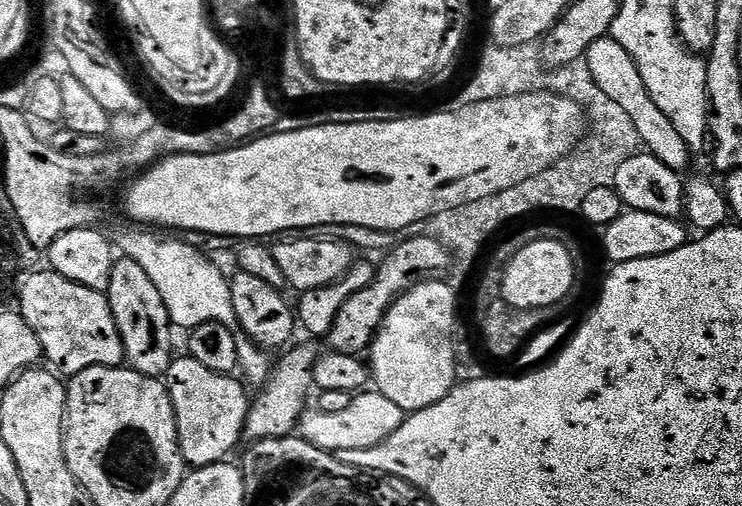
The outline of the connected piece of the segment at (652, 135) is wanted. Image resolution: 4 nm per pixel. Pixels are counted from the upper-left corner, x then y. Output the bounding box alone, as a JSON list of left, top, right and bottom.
[586,35,694,174]

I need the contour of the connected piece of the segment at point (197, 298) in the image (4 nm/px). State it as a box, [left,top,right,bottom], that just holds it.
[118,231,237,330]

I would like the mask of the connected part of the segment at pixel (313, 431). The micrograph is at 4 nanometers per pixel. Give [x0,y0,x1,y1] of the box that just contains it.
[299,390,406,454]

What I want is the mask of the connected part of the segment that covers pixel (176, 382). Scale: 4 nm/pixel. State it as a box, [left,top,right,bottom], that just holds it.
[166,355,250,469]

